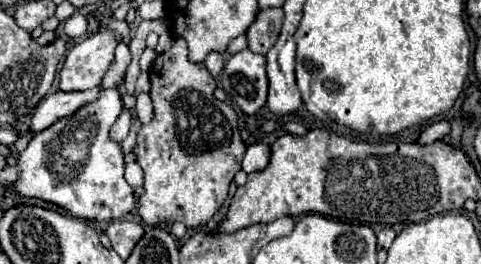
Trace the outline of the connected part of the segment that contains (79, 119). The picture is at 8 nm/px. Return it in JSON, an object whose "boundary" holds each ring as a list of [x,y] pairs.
{"boundary":[[[100,90],[100,98],[84,104],[76,114],[58,120],[50,128],[32,136],[28,148],[18,156],[20,176],[16,180],[16,190],[28,198],[42,198],[66,208],[72,216],[84,220],[110,222],[120,220],[134,208],[134,188],[124,180],[124,154],[116,142],[110,142],[108,130],[122,114],[122,96],[120,90]]]}

